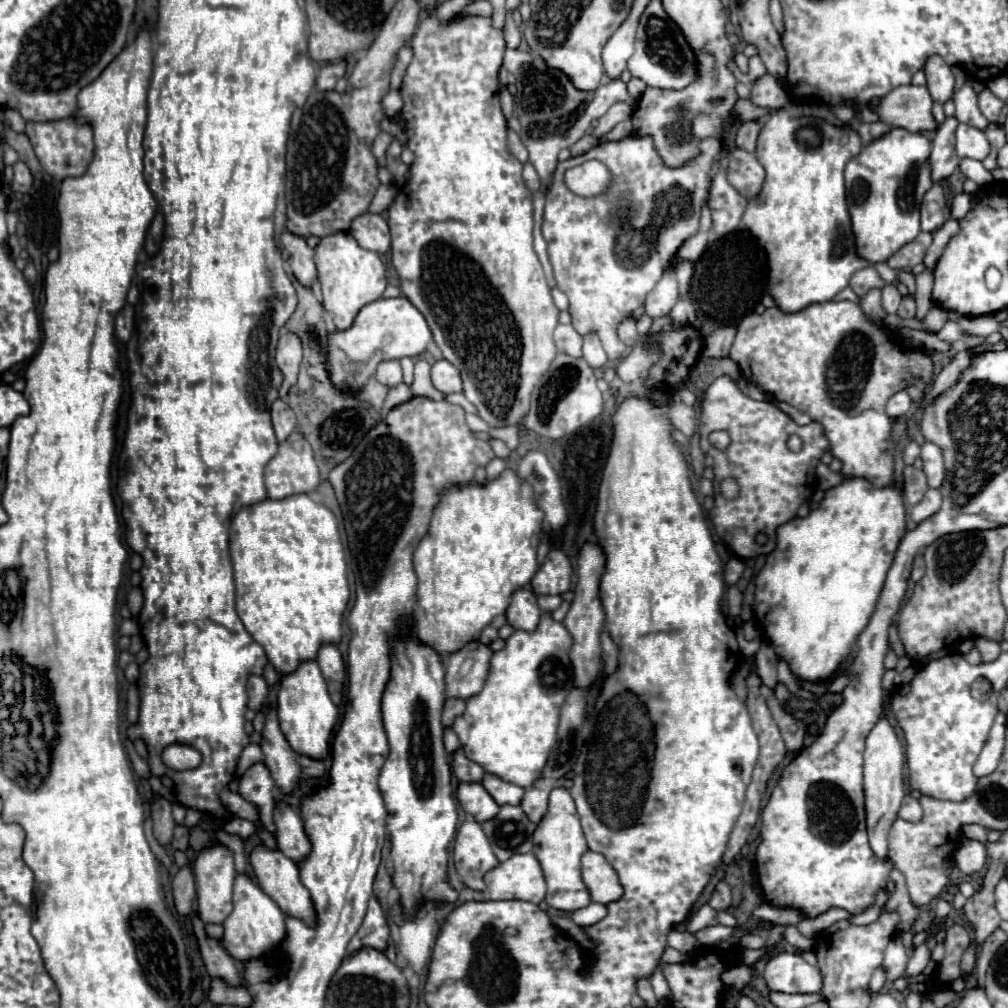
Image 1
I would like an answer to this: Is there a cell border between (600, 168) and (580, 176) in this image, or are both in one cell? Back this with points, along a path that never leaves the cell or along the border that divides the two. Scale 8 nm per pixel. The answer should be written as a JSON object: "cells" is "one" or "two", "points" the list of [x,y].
{"cells":"one","points":[[590,176]]}

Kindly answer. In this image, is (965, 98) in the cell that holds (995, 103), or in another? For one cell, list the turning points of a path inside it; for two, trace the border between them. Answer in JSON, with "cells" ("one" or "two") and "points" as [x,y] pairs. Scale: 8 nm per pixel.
{"cells":"two","points":[[977,94],[980,111],[982,112],[982,115],[984,115],[984,117],[991,124]]}

